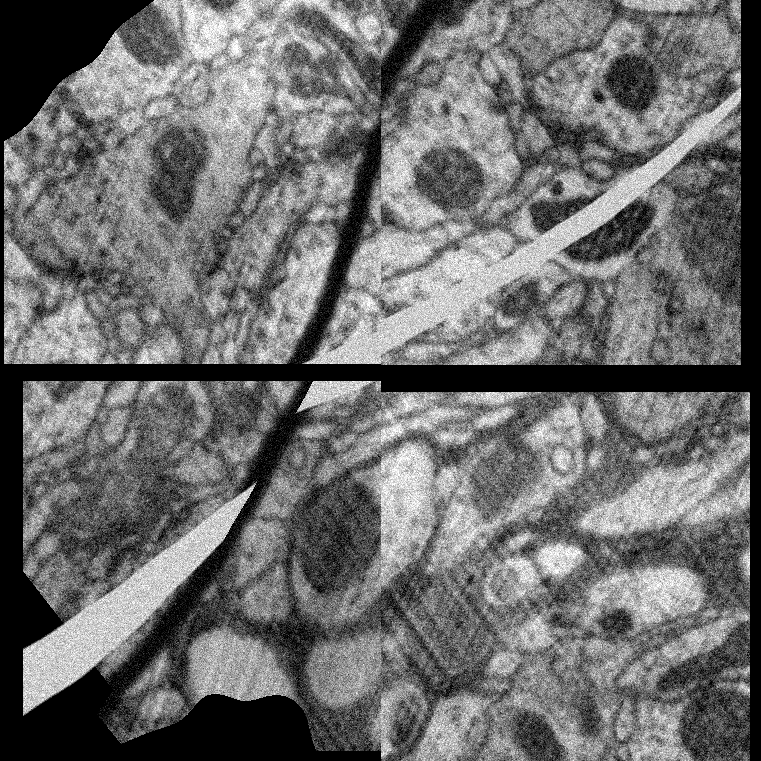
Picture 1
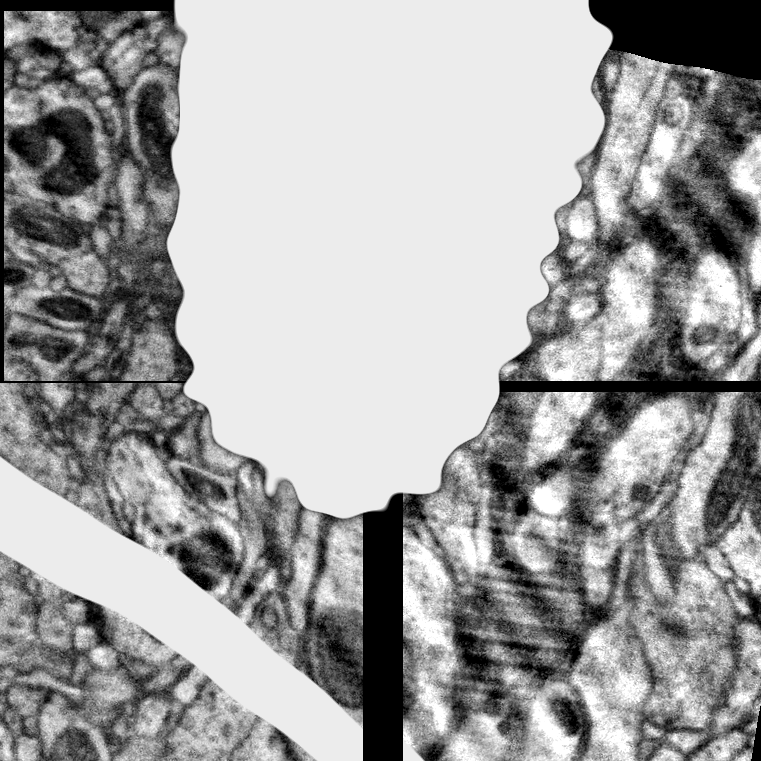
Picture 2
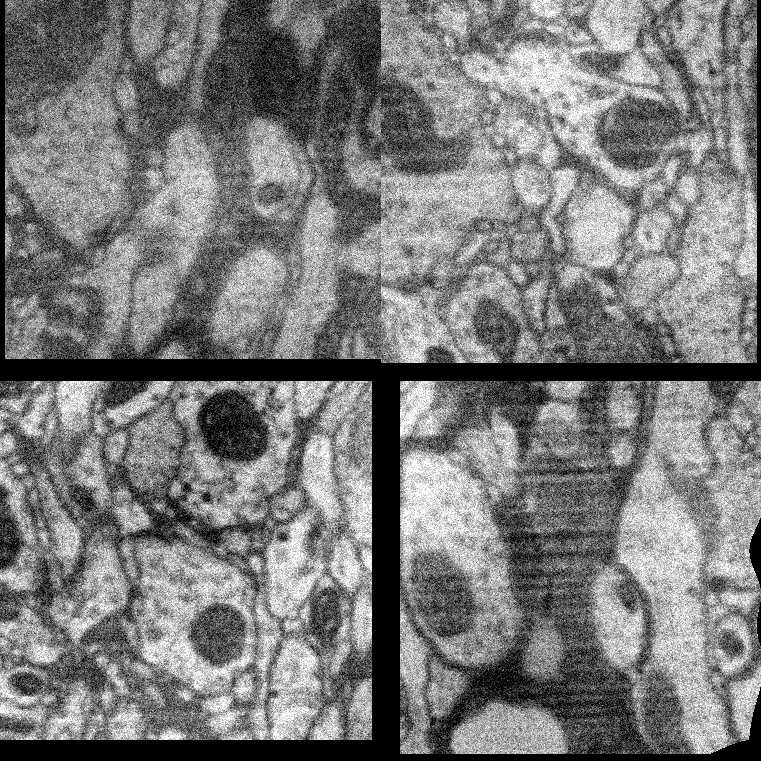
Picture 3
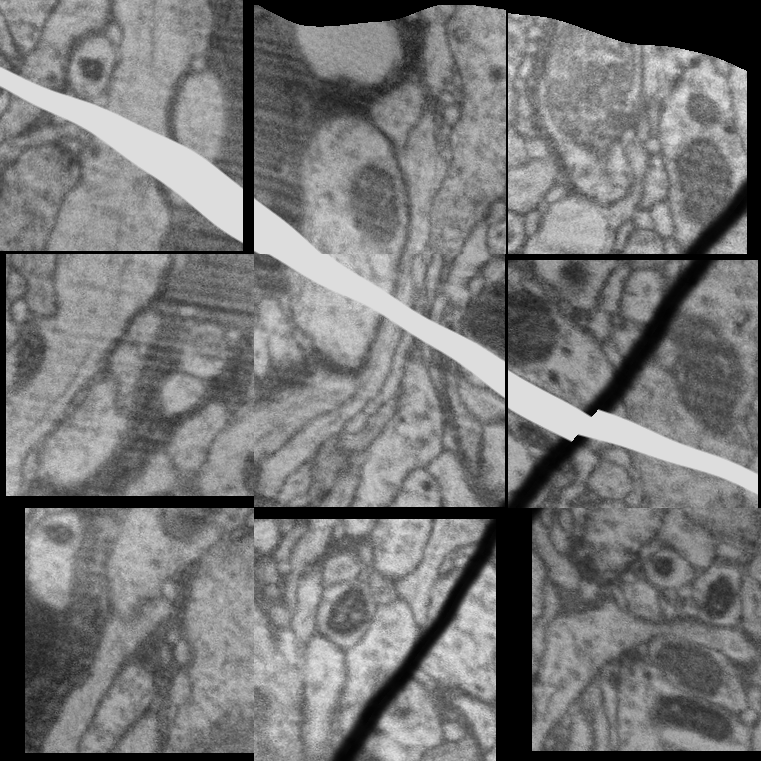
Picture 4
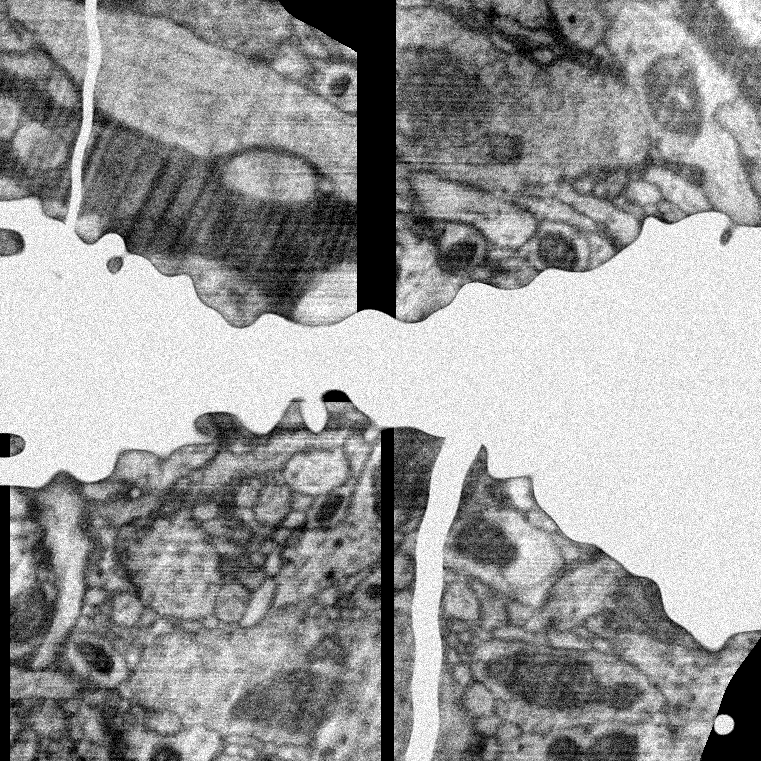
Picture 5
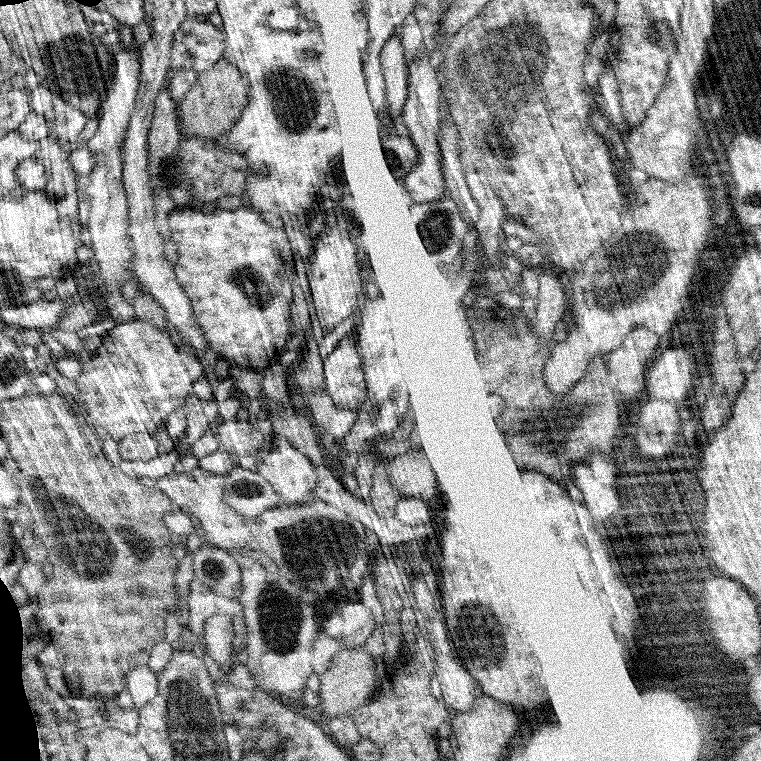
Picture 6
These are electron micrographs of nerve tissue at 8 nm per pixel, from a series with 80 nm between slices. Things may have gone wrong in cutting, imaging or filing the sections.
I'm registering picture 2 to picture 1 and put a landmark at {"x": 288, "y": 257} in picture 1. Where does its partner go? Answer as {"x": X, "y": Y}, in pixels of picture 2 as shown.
{"x": 127, "y": 490}

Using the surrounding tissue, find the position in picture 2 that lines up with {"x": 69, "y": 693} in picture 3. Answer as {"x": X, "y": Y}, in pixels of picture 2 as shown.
{"x": 102, "y": 326}

